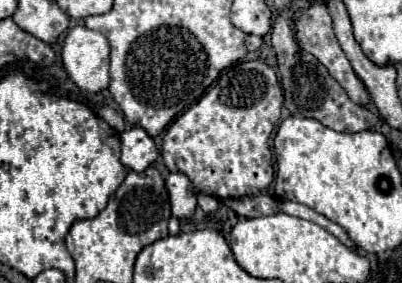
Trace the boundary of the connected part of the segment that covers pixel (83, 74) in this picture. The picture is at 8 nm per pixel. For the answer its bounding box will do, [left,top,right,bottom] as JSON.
[61,27,109,91]

